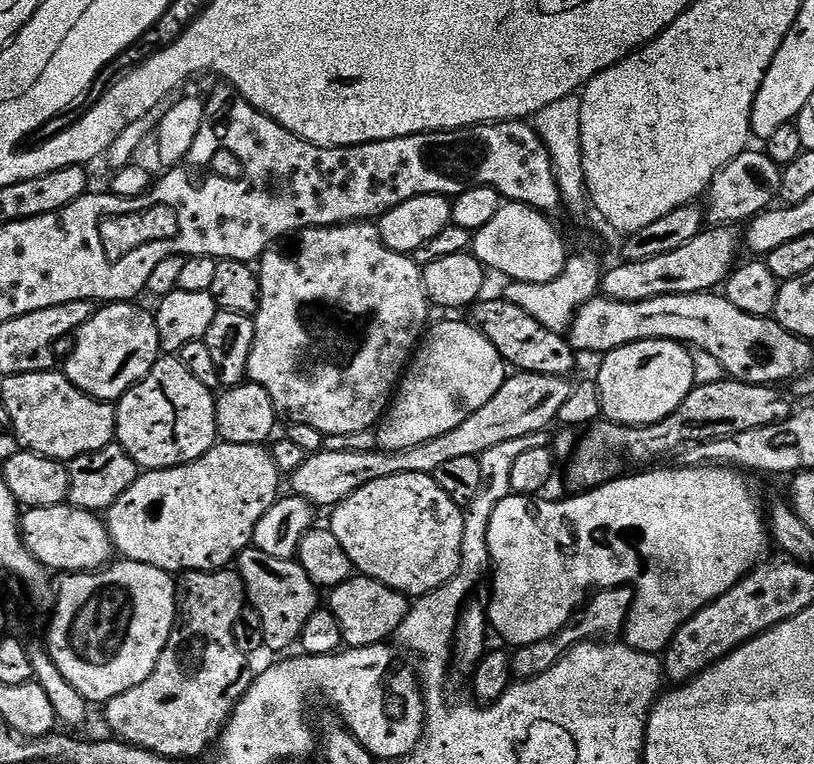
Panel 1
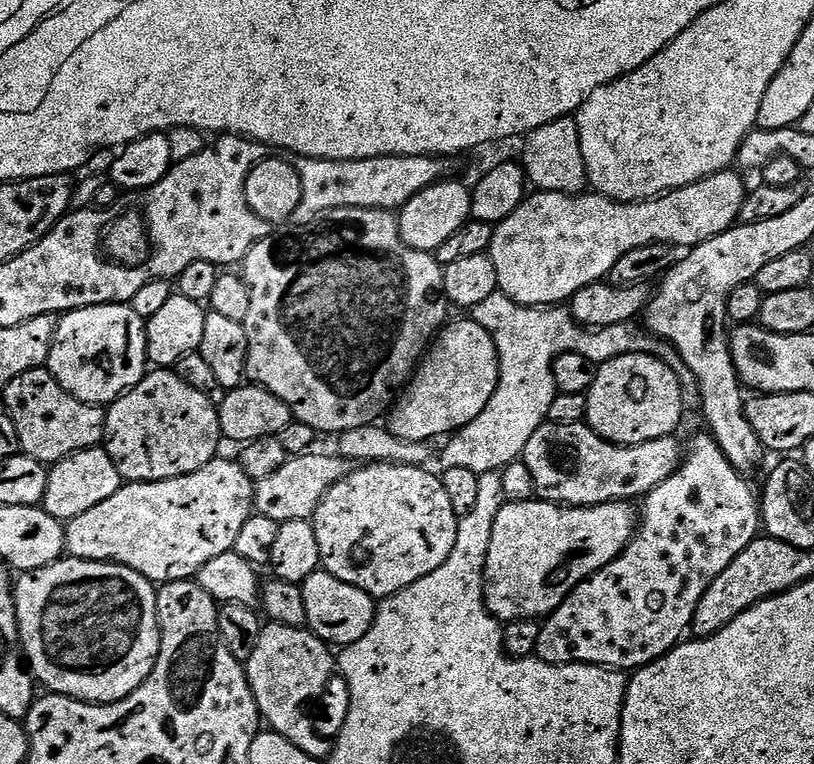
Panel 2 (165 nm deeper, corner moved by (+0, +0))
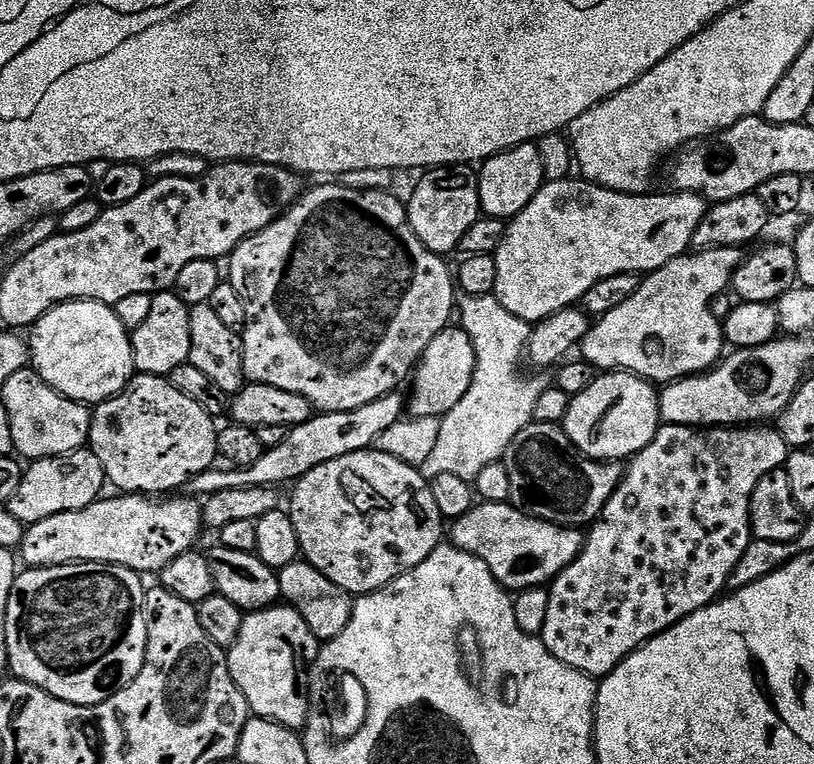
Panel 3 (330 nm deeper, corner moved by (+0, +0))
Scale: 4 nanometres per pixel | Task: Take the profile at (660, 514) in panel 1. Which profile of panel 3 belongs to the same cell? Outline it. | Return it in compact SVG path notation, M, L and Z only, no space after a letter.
M477 503L462 518L455 520L450 528L451 543L480 556L482 562L490 566L490 574L494 574L500 585L513 593L551 585L558 573L580 557L585 539L585 533L580 528L539 520L511 503Z

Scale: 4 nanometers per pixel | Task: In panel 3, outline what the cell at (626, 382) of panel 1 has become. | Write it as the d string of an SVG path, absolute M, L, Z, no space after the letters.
M605 371L582 394L571 397L562 427L583 456L605 462L627 461L650 446L662 427L657 385L632 372Z

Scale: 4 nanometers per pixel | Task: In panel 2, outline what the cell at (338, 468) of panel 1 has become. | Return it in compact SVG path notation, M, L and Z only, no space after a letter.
M309 450L304 455L293 455L275 474L255 481L256 489L252 503L255 515L274 518L274 522L279 524L311 520L324 495L350 471L349 461L343 456L323 456L316 451Z

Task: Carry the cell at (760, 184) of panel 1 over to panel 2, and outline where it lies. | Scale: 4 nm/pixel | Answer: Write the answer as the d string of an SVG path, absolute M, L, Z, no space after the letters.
M736 170L710 174L690 186L676 188L655 200L642 200L638 204L624 204L621 200L611 200L599 194L571 196L568 193L533 191L520 203L518 210L510 214L510 218L495 225L490 255L498 274L498 289L514 302L527 304L529 308L563 305L571 301L578 290L603 281L614 262L618 262L622 254L638 250L638 246L671 244L680 250L691 250L739 221L746 195L744 180L739 174Z

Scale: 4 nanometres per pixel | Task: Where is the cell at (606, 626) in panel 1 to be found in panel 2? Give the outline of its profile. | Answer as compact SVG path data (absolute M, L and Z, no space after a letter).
M703 435L694 437L689 444L686 444L680 469L674 474L670 474L670 478L666 478L666 482L662 482L655 490L643 497L644 509L642 507L639 509L638 527L630 543L622 550L622 554L618 558L614 558L614 562L602 566L602 570L598 570L593 576L586 577L565 598L562 606L558 606L558 610L554 610L551 616L541 623L535 651L535 655L539 659L545 660L547 664L600 664L603 668L613 670L635 670L645 668L650 662L662 658L671 648L675 648L685 639L686 633L692 627L694 614L698 610L698 602L704 591L710 586L710 582L714 582L714 578L718 578L718 574L722 574L722 570L726 570L726 566L730 566L730 562L734 562L734 558L738 558L738 554L742 554L742 550L746 550L746 546L750 546L750 542L757 539L762 528L757 489L755 492L748 485L749 477L730 464L726 454L720 449L712 435Z

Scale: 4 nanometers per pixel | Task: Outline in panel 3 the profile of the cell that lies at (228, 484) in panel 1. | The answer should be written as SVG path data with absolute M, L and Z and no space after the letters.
M112 494L107 498L95 500L82 510L74 510L66 514L54 514L54 518L46 518L37 524L27 525L24 540L20 543L18 556L25 560L28 568L53 568L67 564L117 564L132 572L141 574L158 574L174 558L193 551L197 547L196 539L202 529L202 504L199 499L172 500L176 498L155 499L144 494Z

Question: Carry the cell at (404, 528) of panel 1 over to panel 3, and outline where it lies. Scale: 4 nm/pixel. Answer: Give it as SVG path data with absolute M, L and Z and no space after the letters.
M365 450L322 462L322 466L314 466L310 474L295 481L292 490L290 515L294 530L298 530L301 557L326 574L334 586L342 586L342 590L356 598L384 588L394 578L426 562L446 536L446 521L434 502L429 480L420 473L419 467L412 467L390 454Z

